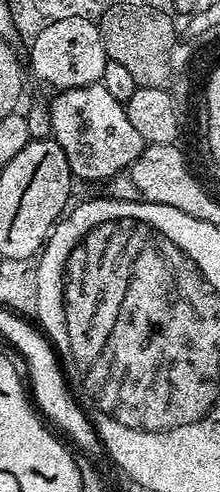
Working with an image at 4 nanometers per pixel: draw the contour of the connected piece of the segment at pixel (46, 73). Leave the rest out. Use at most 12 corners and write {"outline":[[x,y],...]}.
{"outline":[[91,17],[50,23],[30,73],[52,91],[97,84],[108,62]]}

